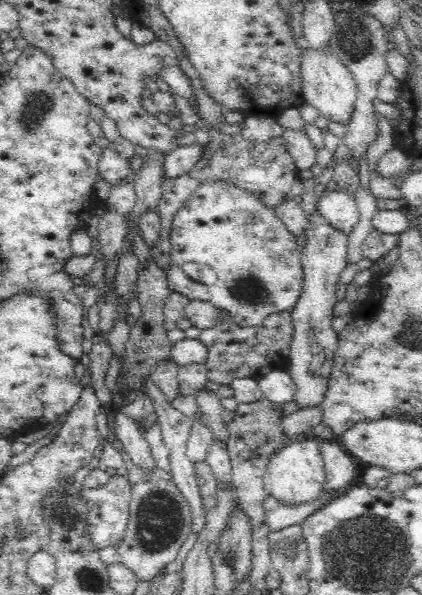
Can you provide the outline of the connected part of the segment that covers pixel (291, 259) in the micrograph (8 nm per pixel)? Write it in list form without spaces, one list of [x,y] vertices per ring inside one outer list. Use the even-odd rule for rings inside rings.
[[[202,182],[174,216],[169,241],[171,259],[165,275],[166,287],[170,292],[179,292],[191,301],[211,302],[216,308],[222,308],[230,313],[238,326],[258,326],[268,314],[291,310],[301,295],[303,268],[298,240],[290,234],[270,206],[264,205],[254,195],[230,182]],[[186,262],[210,266],[216,272],[216,281],[204,287],[191,277],[184,276],[182,264]]]

